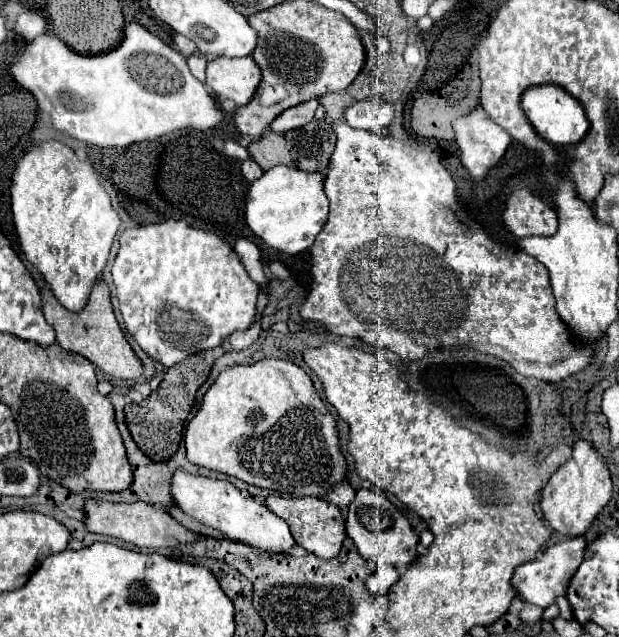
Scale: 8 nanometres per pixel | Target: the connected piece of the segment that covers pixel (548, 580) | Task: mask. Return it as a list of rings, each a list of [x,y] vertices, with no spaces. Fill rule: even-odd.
[[[577,536],[577,538],[569,538],[569,540],[563,540],[551,548],[547,548],[537,560],[533,562],[527,562],[527,564],[521,564],[517,570],[515,570],[515,576],[511,580],[511,584],[515,586],[517,594],[525,600],[525,602],[531,602],[531,604],[537,604],[541,608],[553,604],[553,600],[557,596],[563,596],[567,586],[569,586],[569,578],[575,574],[577,566],[583,562],[583,552],[585,552],[585,536]]]

